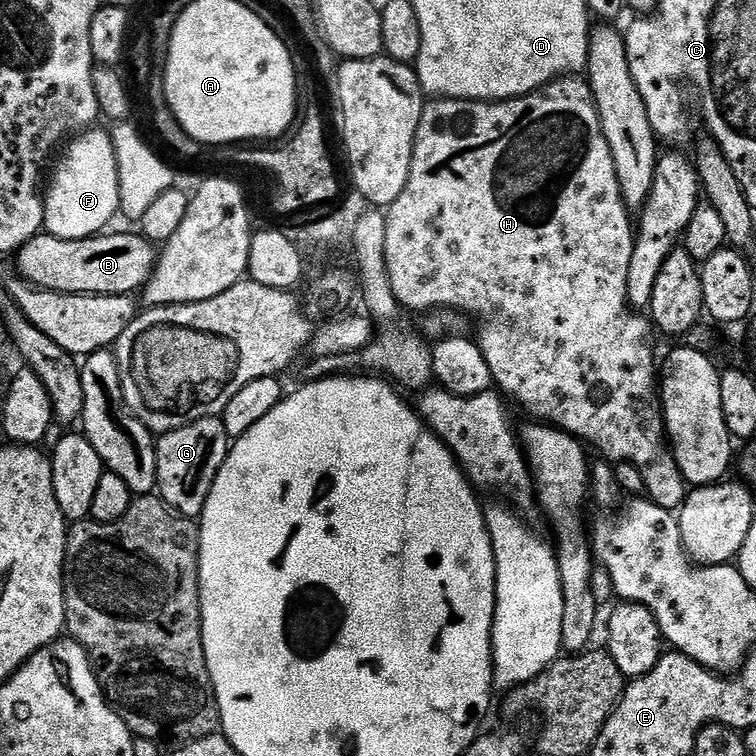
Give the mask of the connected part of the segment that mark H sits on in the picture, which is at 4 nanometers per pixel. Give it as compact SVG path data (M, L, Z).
M579 75L561 76L559 80L551 80L538 90L516 96L513 100L489 102L432 98L420 109L406 186L396 201L386 208L384 262L392 293L401 309L451 310L469 317L477 316L481 320L478 345L495 387L509 401L512 399L514 403L521 404L537 421L547 422L561 432L579 438L585 445L593 444L600 451L598 453L609 461L632 464L642 474L647 499L659 508L676 510L684 503L686 483L673 460L673 453L666 447L665 423L658 399L658 364L652 361L652 348L647 344L650 324L628 303L628 267L634 243L634 226L628 222L628 215L614 174L614 158L600 125L596 104L592 101L592 89Z

